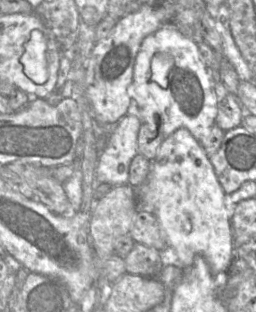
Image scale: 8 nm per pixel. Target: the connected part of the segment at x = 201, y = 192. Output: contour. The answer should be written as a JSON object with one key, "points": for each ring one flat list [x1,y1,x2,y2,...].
{"points":[[178,128,160,145,145,182,145,203,150,203,150,212,159,221,167,246,174,248,182,267,191,266,196,256,202,256,218,284,223,282,234,258,225,192,201,143,188,129]]}

